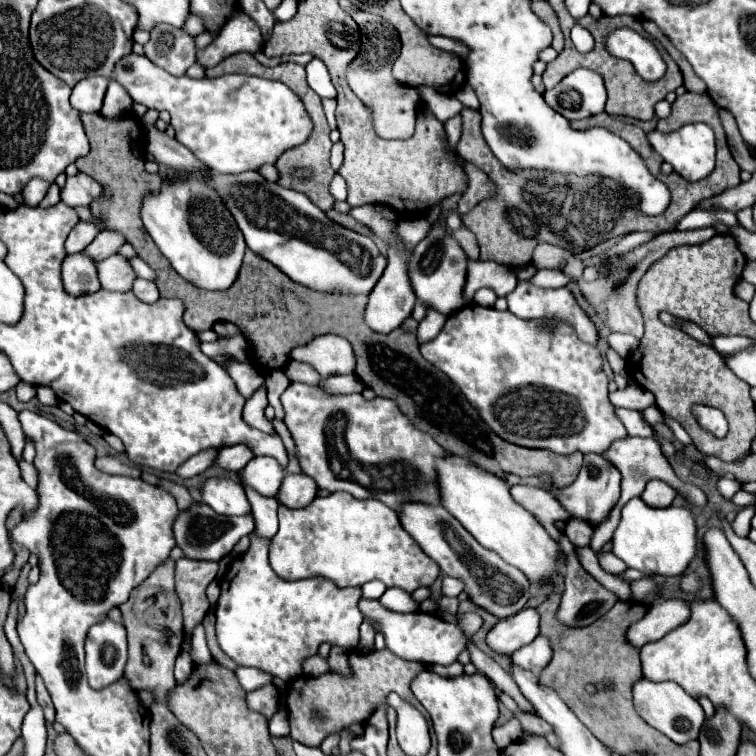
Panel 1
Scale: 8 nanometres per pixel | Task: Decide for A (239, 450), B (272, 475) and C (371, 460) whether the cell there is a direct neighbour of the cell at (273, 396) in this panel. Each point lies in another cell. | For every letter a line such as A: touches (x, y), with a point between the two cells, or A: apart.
A: apart
B: apart
C: touches (281, 401)

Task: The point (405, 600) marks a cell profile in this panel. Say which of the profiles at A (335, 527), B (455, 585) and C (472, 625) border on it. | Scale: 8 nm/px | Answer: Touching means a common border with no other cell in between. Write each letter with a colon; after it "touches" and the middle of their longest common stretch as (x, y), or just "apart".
A: touches (400, 588)
B: apart
C: apart

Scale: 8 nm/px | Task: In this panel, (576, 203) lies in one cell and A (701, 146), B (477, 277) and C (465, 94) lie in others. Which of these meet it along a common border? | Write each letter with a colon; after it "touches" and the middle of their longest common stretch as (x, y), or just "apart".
A: touches (715, 143)
B: touches (497, 263)
C: touches (470, 108)

